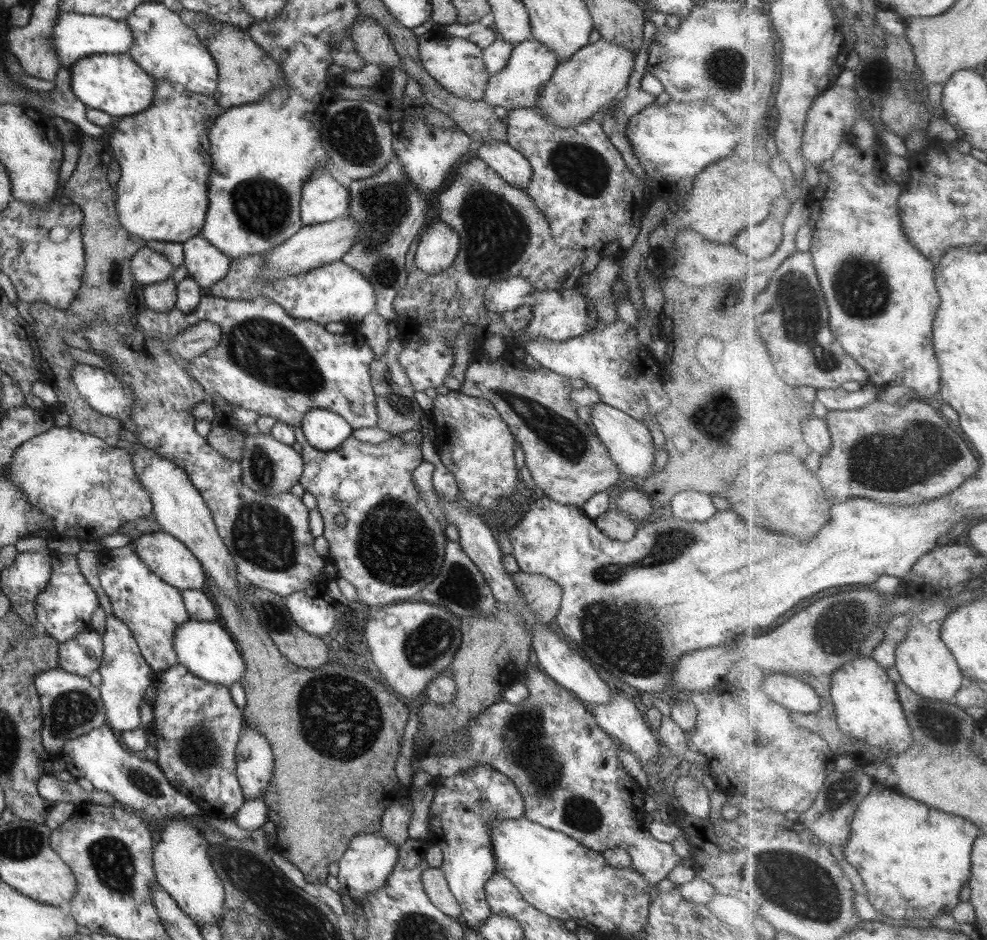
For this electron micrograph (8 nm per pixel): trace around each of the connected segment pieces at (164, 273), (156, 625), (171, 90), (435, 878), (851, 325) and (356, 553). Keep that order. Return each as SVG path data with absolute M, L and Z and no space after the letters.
M142 247L132 258L131 272L135 280L144 285L171 278L175 267L161 254L150 247Z
M132 542L120 548L101 548L97 558L101 586L110 599L114 616L128 625L141 655L155 674L172 669L179 663L174 650L174 629L189 619L181 591L152 573L134 551Z
M156 80L154 100L150 102L150 108L122 117L114 126L118 131L110 136L110 154L121 168L120 179L116 184L115 210L119 224L126 232L144 241L160 240L182 244L193 236L201 235L209 206L207 186L212 169L208 129L222 111L212 96L190 92L182 84L170 83L168 80Z
M428 867L421 874L423 889L430 897L430 900L442 912L452 916L452 918L461 919L462 907L456 900L456 897L449 889L448 881L440 868Z
M854 132L846 135L836 156L821 165L820 186L808 195L816 229L811 252L829 300L831 326L844 348L870 371L870 380L878 389L904 384L914 391L915 398L933 401L934 394L942 390L943 378L935 345L935 323L943 303L937 265L906 235L900 209L904 186L888 172L888 144L878 136L874 149L864 151L858 141Z
M300 425L295 426L295 439L298 444L302 445L302 458L304 462L304 471L298 482L304 487L305 492L310 492L317 499L317 507L322 515L324 522L323 537L328 542L327 560L337 568L337 576L347 580L350 584L356 587L358 591L358 602L366 605L369 610L372 608L379 608L390 603L397 603L398 601L408 601L410 598L418 599L418 592L426 588L440 573L442 563L444 562L444 553L446 553L446 535L442 526L438 524L438 520L430 509L428 508L424 498L413 482L413 471L422 464L422 449L420 444L404 443L400 435L392 435L388 440L378 444L364 443L357 440L353 435L348 436L338 448L331 451L321 451L310 446L306 441L306 435L302 431Z

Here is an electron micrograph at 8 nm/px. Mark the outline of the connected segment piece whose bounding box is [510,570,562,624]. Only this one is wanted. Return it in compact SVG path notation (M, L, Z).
M522 571L511 573L516 587L520 589L528 607L536 613L536 619L542 623L552 622L560 608L562 587L544 575L533 575Z

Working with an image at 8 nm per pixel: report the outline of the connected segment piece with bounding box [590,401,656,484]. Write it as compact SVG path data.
M602 401L590 407L590 417L594 433L599 439L602 439L610 453L610 458L616 463L617 468L627 476L629 482L630 480L632 480L632 484L641 482L654 471L654 450L656 448L646 424Z

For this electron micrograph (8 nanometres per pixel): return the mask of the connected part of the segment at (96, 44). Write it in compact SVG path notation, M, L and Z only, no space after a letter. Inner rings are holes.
M59 9L54 28L50 30L50 39L52 39L54 50L58 53L60 67L71 67L76 61L91 55L128 53L134 35L126 20L64 12Z

